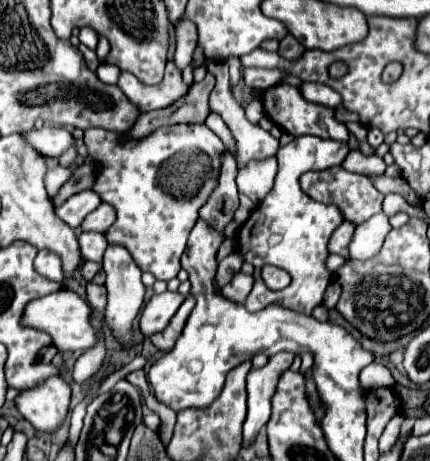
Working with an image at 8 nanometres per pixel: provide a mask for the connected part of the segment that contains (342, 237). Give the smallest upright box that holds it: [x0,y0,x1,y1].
[328,223,354,259]

